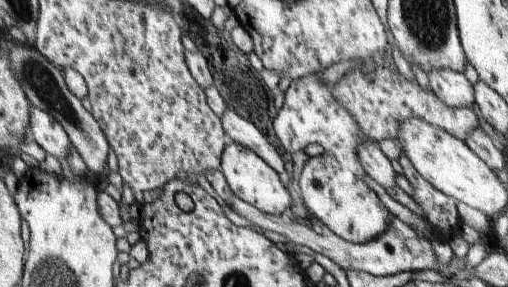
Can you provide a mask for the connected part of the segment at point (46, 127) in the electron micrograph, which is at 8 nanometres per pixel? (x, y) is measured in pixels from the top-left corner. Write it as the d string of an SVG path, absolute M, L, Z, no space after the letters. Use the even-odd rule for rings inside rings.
M31 105L30 133L36 143L57 159L64 159L70 153L70 138L64 127L46 111Z

